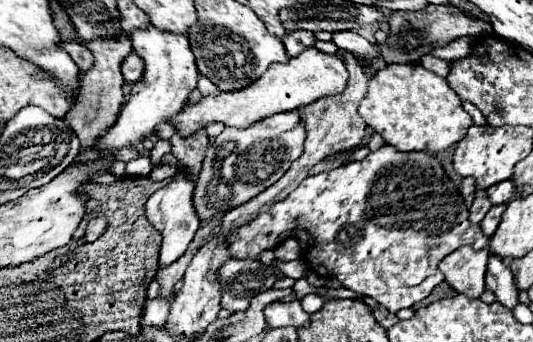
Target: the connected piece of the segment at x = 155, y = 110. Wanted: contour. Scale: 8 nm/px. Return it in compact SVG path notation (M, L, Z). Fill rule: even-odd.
M148 26L144 30L140 28L134 30L130 34L130 40L138 56L142 56L142 60L146 62L146 70L144 70L144 76L138 82L134 82L132 96L122 106L116 124L108 128L108 132L98 140L96 148L102 152L130 148L134 142L140 142L146 136L150 136L156 124L170 120L170 116L174 116L174 112L178 112L178 108L186 104L188 94L196 88L198 68L196 68L188 38L184 34L174 34L174 32L160 30L156 26Z

